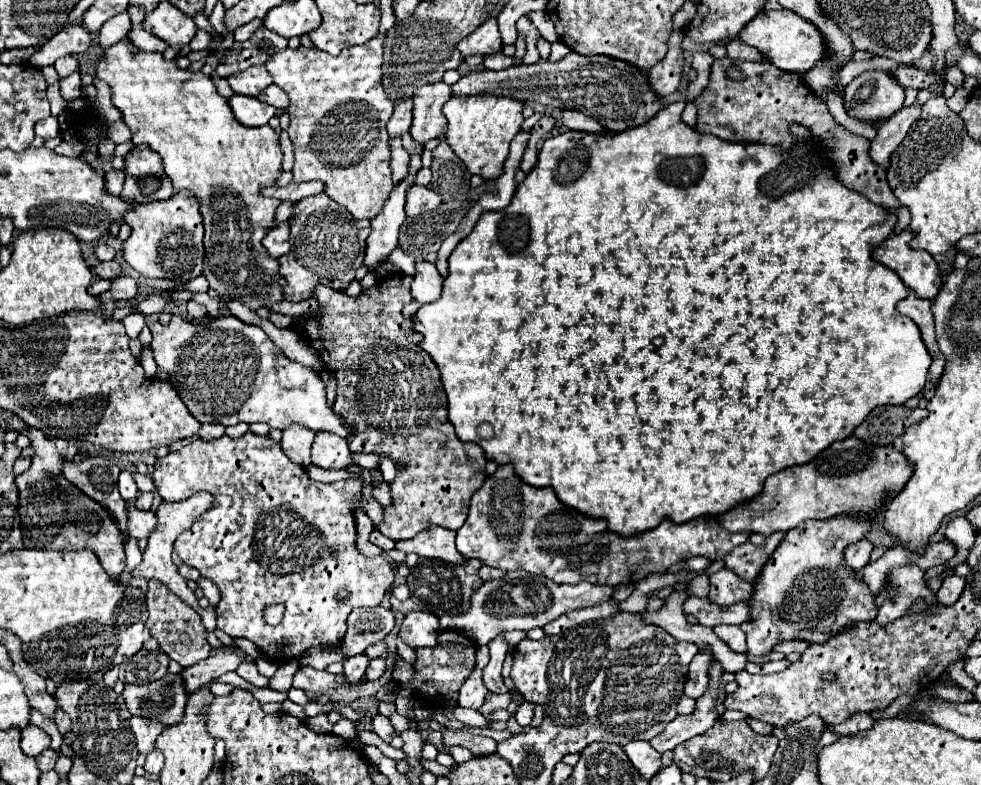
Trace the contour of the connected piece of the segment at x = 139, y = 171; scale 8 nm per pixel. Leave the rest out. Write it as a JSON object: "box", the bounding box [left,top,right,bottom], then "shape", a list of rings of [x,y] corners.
{"box":[123,146,173,204],"shape":[[[135,146],[125,156],[125,184],[123,184],[123,198],[135,200],[137,204],[147,204],[155,200],[167,200],[173,194],[171,180],[167,180],[167,174],[163,172],[163,162],[159,160],[157,152],[151,152],[147,146]]]}

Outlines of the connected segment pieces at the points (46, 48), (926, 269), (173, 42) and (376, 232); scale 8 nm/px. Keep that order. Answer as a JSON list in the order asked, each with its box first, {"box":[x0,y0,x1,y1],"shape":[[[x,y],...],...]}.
[{"box":[31,26,91,68],"shape":[[[67,26],[65,30],[57,32],[47,44],[39,48],[37,54],[31,56],[31,64],[41,68],[47,64],[53,64],[57,58],[67,56],[67,54],[81,54],[89,48],[91,36],[85,28],[81,26]]]},{"box":[873,230,943,300],"shape":[[[909,230],[891,234],[873,250],[873,256],[877,262],[891,268],[915,296],[933,300],[943,284],[937,262],[929,252],[909,248],[911,238],[913,234]]]},{"box":[143,2,197,50],"shape":[[[161,2],[151,14],[147,14],[143,20],[143,28],[175,50],[187,46],[197,32],[193,18],[179,12],[179,8],[169,2]]]},{"box":[365,156,421,272],"shape":[[[413,156],[409,162],[407,178],[393,188],[381,214],[371,220],[371,234],[367,238],[367,254],[365,254],[365,266],[369,272],[375,272],[379,264],[383,264],[397,246],[399,226],[405,220],[405,192],[413,184],[419,168],[421,158]]]}]

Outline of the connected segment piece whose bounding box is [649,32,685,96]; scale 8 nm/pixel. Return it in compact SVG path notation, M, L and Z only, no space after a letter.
M673 32L669 38L667 56L649 70L649 82L659 96L667 96L679 88L683 74L683 48L681 48L681 32Z

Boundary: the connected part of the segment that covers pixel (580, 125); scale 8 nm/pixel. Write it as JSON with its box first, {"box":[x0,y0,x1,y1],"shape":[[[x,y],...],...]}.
{"box":[559,110,607,132],"shape":[[[563,110],[559,112],[559,118],[561,118],[561,124],[569,130],[585,130],[585,132],[607,132],[597,120],[591,120],[587,118],[585,114],[581,112],[575,112],[575,110]]]}

